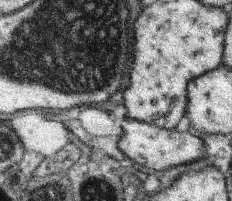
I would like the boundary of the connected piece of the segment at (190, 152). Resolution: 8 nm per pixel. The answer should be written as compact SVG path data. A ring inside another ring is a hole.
M123 119L125 134L120 137L118 147L121 152L128 156L139 166L147 166L151 170L156 170L157 174L173 167L183 167L189 169L195 167L196 162L206 156L206 146L201 136L194 136L191 132L170 131L151 123Z

